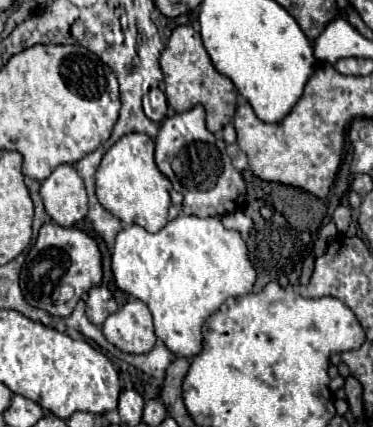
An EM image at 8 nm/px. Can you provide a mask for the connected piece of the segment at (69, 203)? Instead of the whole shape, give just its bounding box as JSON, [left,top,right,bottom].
[41,164,87,226]

